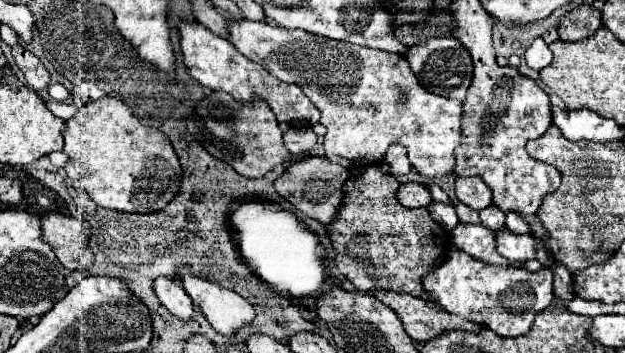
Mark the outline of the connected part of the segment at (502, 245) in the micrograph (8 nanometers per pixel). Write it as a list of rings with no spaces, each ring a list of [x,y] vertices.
[[[502,229],[496,233],[496,251],[514,261],[514,259],[522,259],[522,237],[510,233],[508,229]]]

